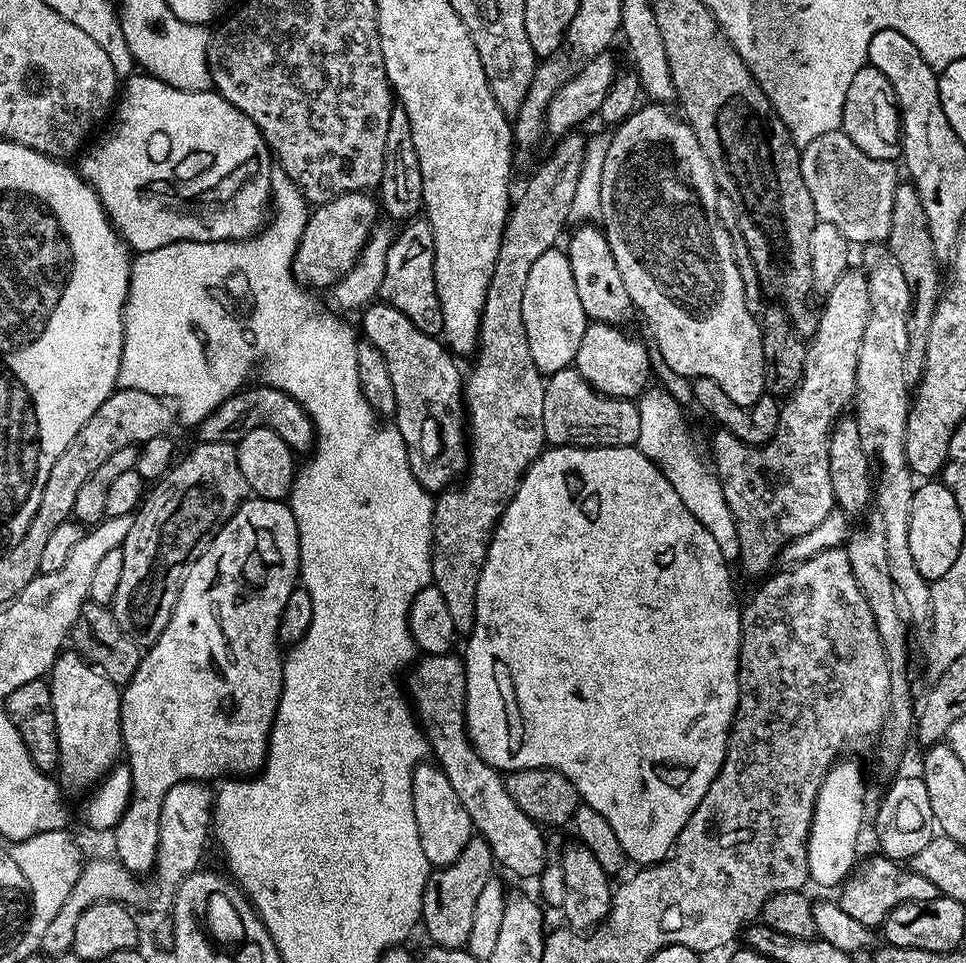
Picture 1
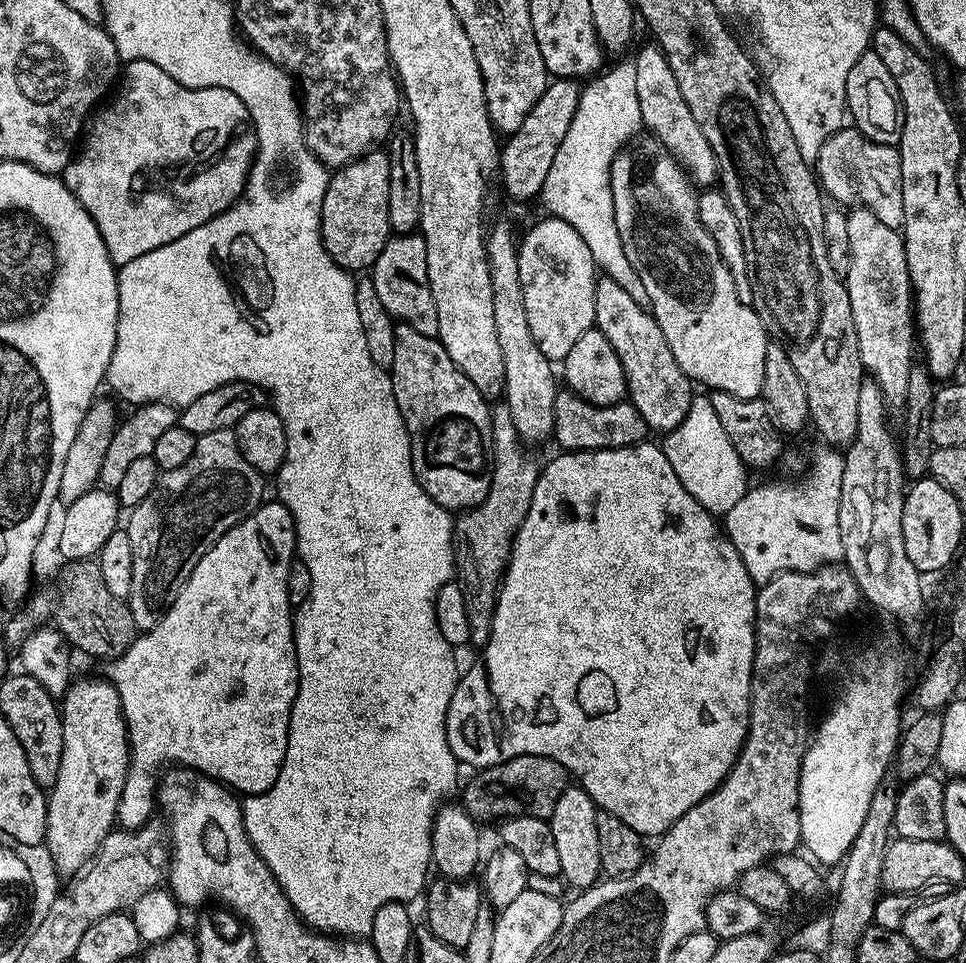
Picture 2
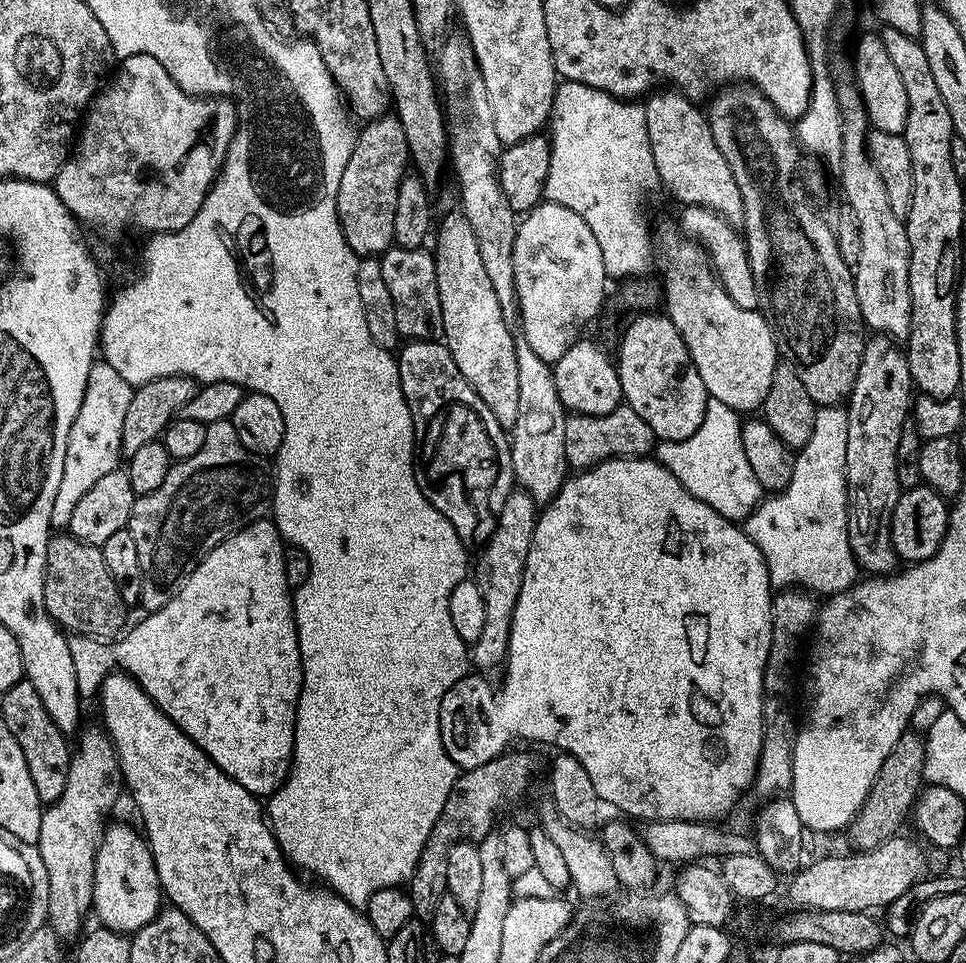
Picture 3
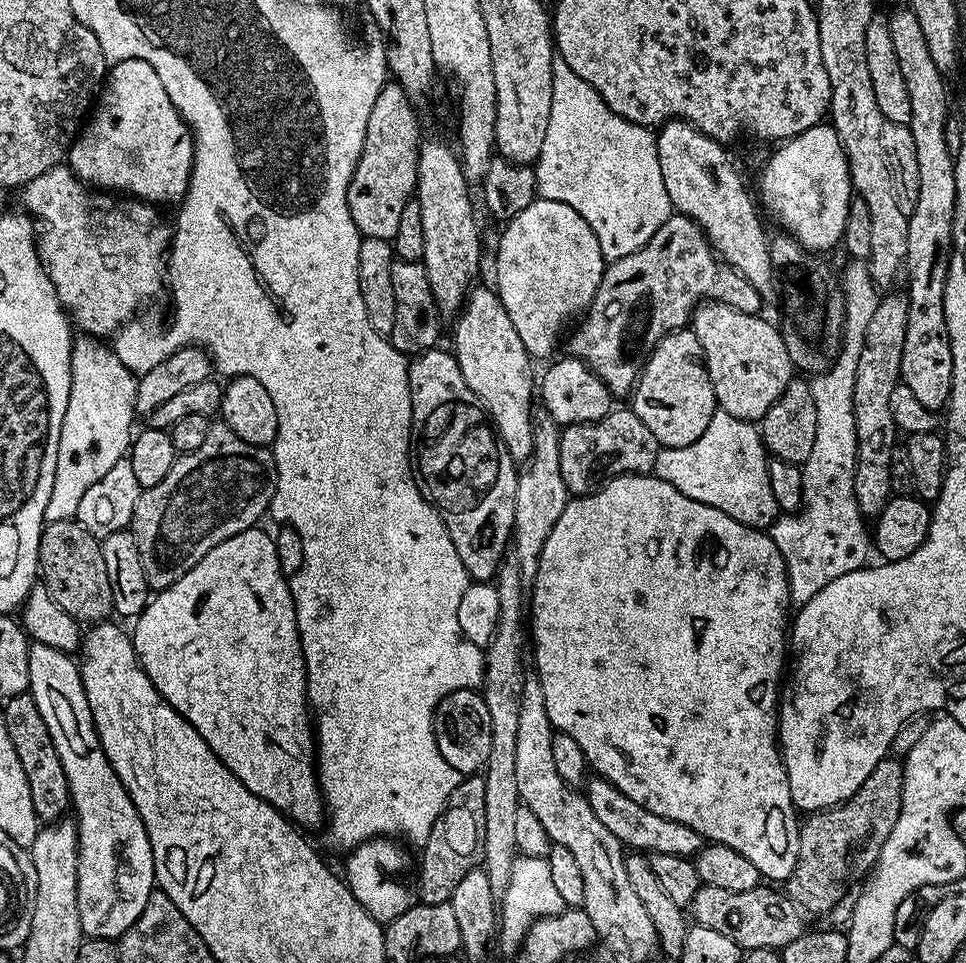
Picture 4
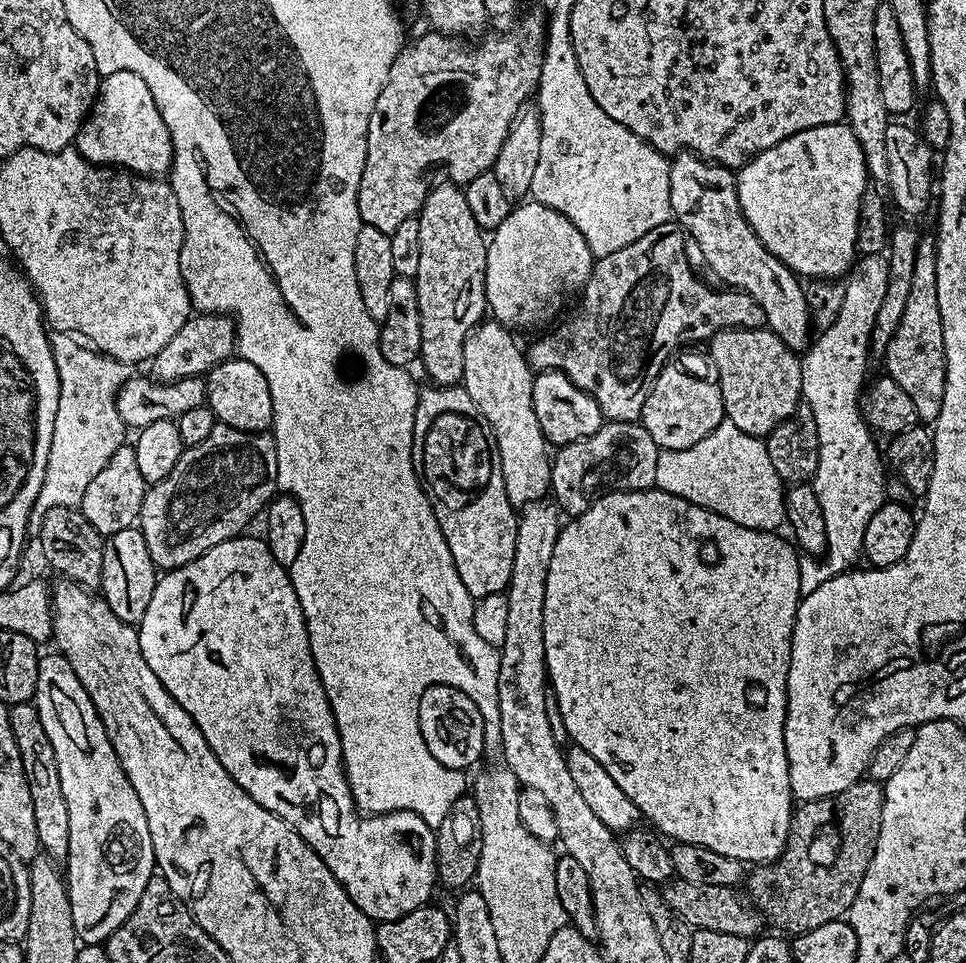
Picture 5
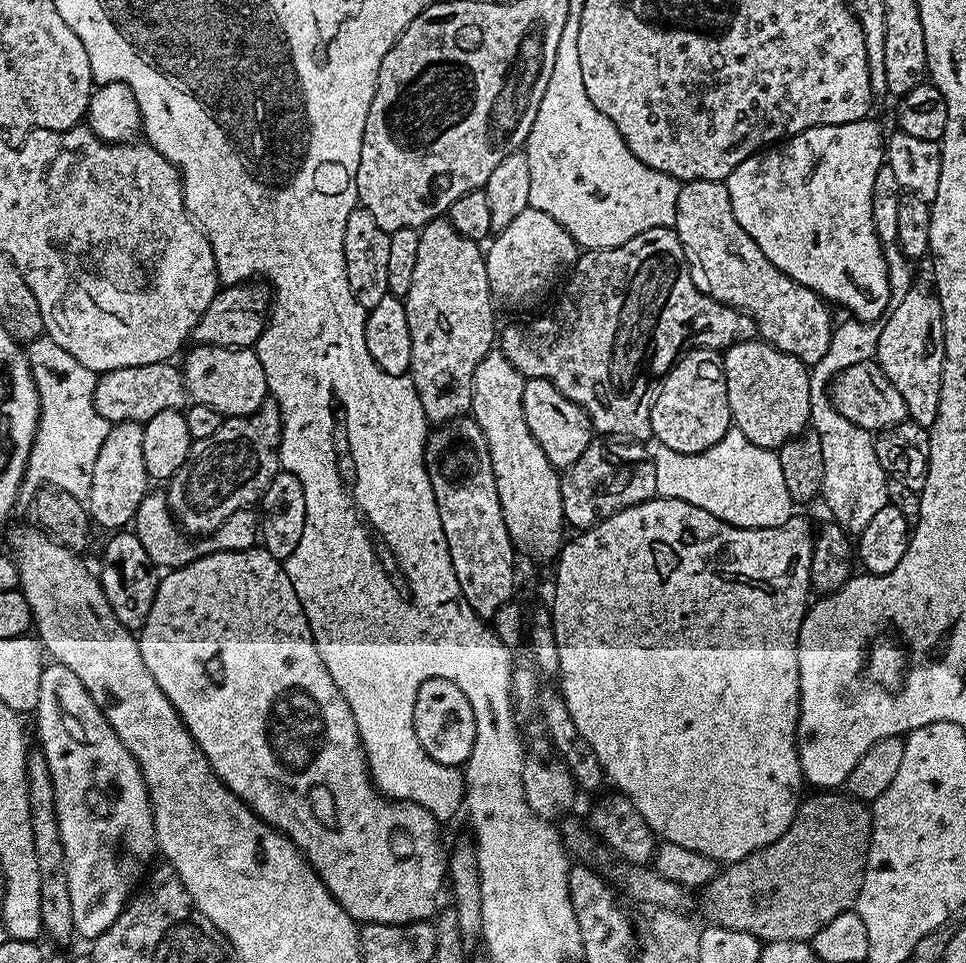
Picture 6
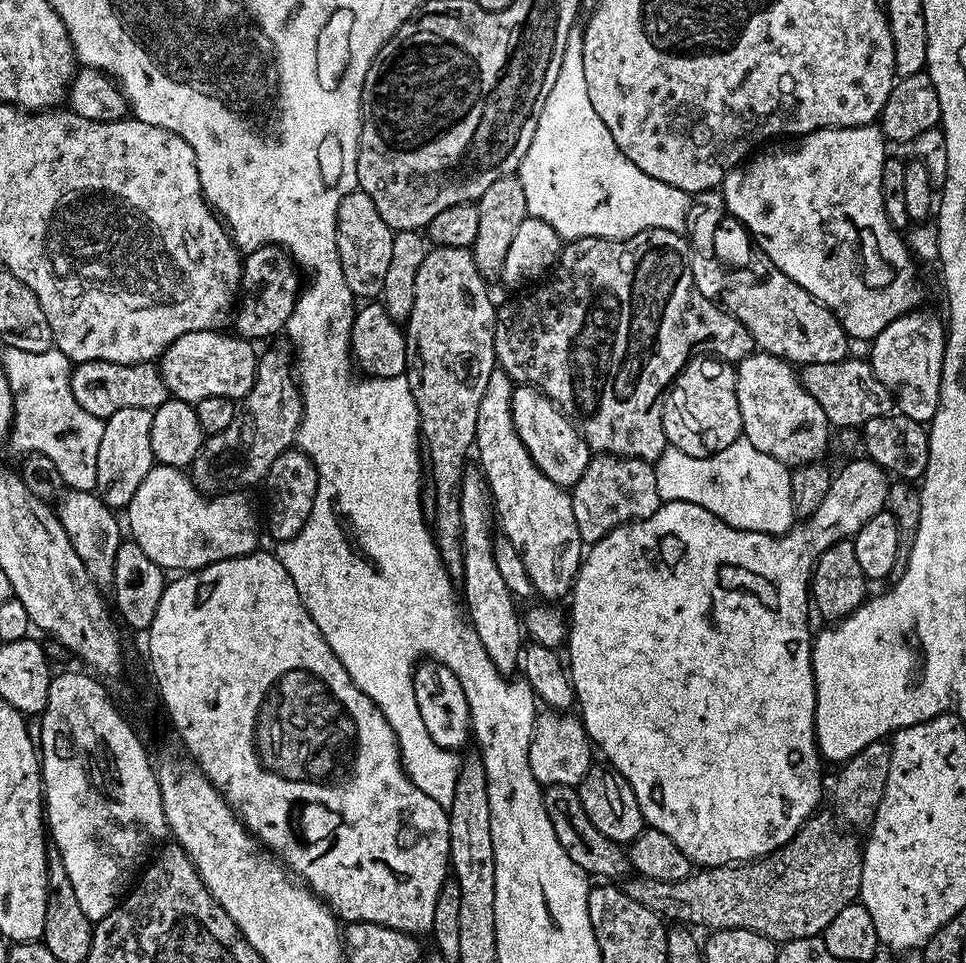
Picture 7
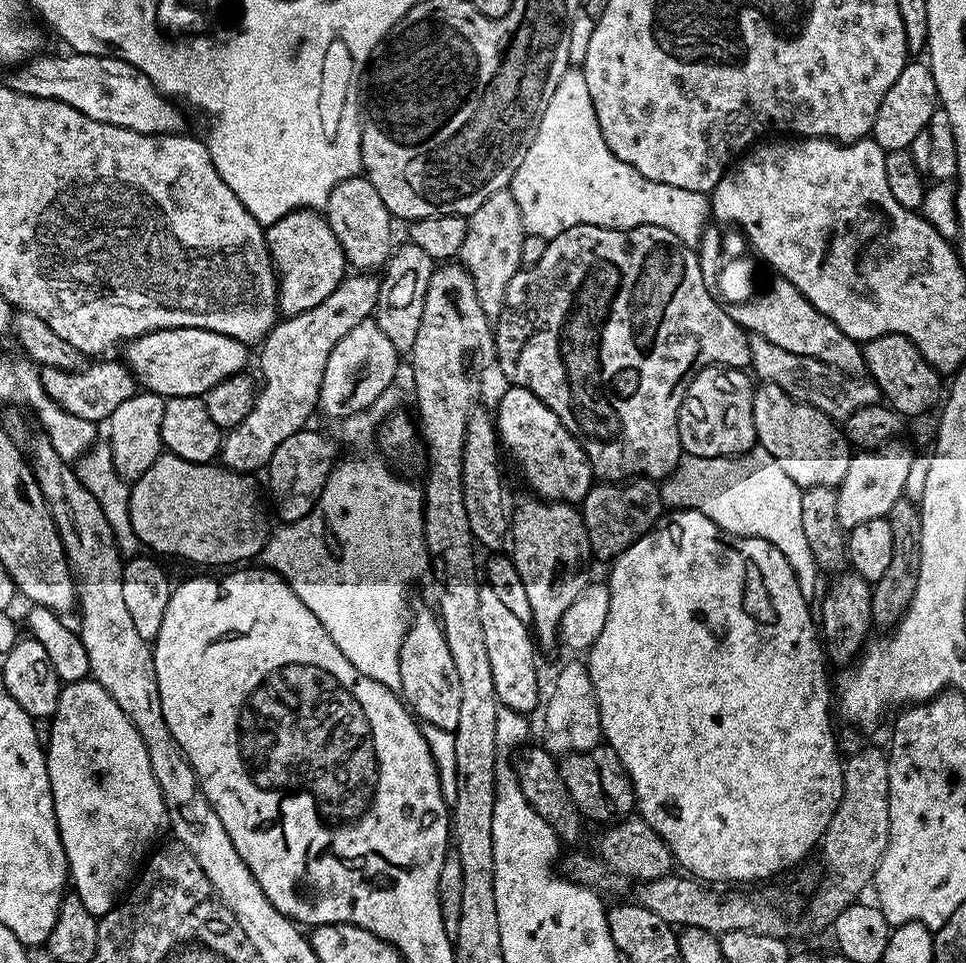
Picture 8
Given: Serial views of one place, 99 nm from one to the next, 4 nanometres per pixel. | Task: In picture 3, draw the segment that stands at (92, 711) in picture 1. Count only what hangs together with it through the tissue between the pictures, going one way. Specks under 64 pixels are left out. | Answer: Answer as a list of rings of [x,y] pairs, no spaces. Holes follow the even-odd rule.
[[[103,727],[86,728],[79,733],[80,741],[77,744],[75,741],[62,798],[44,808],[42,830],[36,843],[48,875],[46,924],[59,938],[77,937],[84,914],[91,909],[96,851],[104,837],[108,811],[115,806],[120,788],[122,792],[120,763],[111,738]]]

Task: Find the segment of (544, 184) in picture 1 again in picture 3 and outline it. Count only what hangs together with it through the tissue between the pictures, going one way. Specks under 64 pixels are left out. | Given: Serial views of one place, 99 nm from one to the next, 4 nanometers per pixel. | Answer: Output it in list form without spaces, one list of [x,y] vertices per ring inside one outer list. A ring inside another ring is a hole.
[[[514,490],[506,498],[496,529],[488,543],[479,549],[480,557],[474,560],[474,579],[478,590],[482,590],[482,602],[486,602],[486,623],[478,642],[470,646],[470,660],[481,673],[488,674],[491,668],[499,669],[508,659],[510,626],[514,606],[518,606],[518,590],[522,590],[522,578],[526,566],[526,554],[530,550],[532,535],[536,529],[538,505],[529,492]]]

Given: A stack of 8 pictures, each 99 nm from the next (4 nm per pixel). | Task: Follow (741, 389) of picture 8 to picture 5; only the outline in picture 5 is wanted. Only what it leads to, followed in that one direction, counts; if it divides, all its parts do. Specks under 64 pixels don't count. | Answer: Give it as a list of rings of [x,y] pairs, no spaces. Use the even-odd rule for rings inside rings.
[[[669,362],[658,374],[650,394],[646,398],[646,406],[642,406],[640,420],[644,429],[654,438],[654,442],[662,450],[686,450],[706,434],[710,434],[726,419],[722,390],[715,375],[703,376],[696,368],[688,364]]]

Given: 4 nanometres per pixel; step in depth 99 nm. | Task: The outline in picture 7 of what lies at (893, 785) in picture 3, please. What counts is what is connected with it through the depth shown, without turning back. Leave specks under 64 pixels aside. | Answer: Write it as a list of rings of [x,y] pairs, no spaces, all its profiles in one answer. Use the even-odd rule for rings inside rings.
[[[824,810],[817,811],[796,831],[790,842],[770,854],[759,856],[757,860],[723,864],[717,868],[700,868],[673,884],[632,874],[623,881],[623,890],[627,896],[634,898],[634,902],[642,902],[646,910],[654,910],[654,914],[665,921],[675,922],[680,926],[708,928],[707,930],[754,930],[774,942],[820,936],[826,926],[834,922],[838,910],[857,903],[862,886],[864,854],[861,841],[856,841],[851,836],[853,833],[845,830],[841,821],[835,815],[832,816],[827,816]]]

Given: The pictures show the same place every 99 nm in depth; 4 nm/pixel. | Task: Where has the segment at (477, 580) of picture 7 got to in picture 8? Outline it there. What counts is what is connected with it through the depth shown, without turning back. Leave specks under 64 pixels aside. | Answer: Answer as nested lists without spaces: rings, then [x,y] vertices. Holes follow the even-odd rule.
[[[487,586],[481,587],[480,593],[478,594],[478,615],[480,621],[482,621],[482,634],[486,637],[486,650],[490,653],[490,670],[494,670],[494,690],[496,691],[497,701],[503,707],[514,710],[515,712],[532,714],[532,711],[536,708],[536,703],[538,703],[537,708],[541,703],[542,692],[540,696],[540,676],[536,673],[536,652],[538,653],[538,648],[534,643],[534,636],[530,631],[529,625],[522,623],[494,595],[494,590]]]

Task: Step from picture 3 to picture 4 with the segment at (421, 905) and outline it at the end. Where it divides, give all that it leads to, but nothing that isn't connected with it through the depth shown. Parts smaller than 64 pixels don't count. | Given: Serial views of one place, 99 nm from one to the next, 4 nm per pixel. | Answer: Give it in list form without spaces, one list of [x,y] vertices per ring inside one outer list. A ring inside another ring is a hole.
[[[468,774],[461,779],[454,792],[450,794],[445,808],[438,814],[430,830],[429,837],[422,845],[420,860],[418,856],[418,875],[414,888],[421,904],[447,904],[451,901],[458,882],[471,868],[481,863],[484,854],[484,835],[486,834],[486,786],[480,774]]]

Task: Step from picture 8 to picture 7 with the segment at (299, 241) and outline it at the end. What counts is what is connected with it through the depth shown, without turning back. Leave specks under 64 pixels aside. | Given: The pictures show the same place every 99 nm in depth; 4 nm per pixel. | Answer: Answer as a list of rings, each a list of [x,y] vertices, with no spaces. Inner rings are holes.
[[[269,246],[247,253],[242,260],[240,291],[234,308],[235,335],[244,340],[259,342],[275,332],[283,333],[296,305],[296,298],[302,291],[299,275],[301,273],[292,257],[279,246]]]

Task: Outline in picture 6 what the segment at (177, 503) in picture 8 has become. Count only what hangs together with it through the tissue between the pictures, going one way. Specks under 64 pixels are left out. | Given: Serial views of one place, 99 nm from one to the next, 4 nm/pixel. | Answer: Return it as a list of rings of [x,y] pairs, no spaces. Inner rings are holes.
[[[152,490],[144,496],[132,524],[133,531],[145,547],[146,554],[150,555],[152,564],[162,570],[180,568],[200,556],[214,552],[241,552],[255,547],[259,541],[259,515],[250,508],[236,511],[224,521],[218,531],[207,537],[196,541],[185,537],[174,521],[171,509],[168,507],[167,495],[163,491]]]

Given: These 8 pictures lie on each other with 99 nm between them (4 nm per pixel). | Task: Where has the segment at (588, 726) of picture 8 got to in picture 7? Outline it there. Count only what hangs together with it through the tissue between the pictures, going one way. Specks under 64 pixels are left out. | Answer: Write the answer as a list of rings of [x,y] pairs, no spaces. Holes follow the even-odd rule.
[[[544,710],[537,715],[530,738],[530,770],[541,786],[571,784],[579,786],[594,763],[594,745],[588,739],[579,715],[564,710]]]

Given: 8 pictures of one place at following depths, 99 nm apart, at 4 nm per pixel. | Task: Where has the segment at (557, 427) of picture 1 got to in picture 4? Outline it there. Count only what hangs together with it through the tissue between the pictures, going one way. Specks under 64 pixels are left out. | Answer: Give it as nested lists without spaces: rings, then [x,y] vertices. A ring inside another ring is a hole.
[[[613,407],[598,422],[589,424],[570,424],[560,433],[560,445],[558,446],[558,466],[562,466],[562,482],[566,482],[566,490],[573,497],[587,496],[589,492],[595,492],[601,484],[613,480],[615,476],[634,476],[648,474],[656,467],[656,454],[658,445],[654,434],[646,430],[646,422],[638,418],[638,414],[632,412],[631,407]]]

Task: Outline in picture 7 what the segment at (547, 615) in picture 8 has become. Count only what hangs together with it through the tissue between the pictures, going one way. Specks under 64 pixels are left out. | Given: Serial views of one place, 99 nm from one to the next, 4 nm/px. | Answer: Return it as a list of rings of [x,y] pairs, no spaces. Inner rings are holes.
[[[503,370],[490,374],[486,382],[486,394],[482,394],[482,402],[478,405],[478,426],[476,427],[475,455],[480,455],[478,467],[488,481],[488,490],[494,505],[494,516],[498,521],[499,531],[514,546],[521,556],[530,582],[535,591],[545,601],[556,602],[559,596],[567,597],[572,591],[572,583],[580,569],[582,559],[582,541],[578,534],[578,522],[574,522],[574,506],[572,497],[565,489],[559,488],[530,458],[530,450],[522,446],[522,438],[518,438],[518,430],[512,417],[512,390],[514,382]]]

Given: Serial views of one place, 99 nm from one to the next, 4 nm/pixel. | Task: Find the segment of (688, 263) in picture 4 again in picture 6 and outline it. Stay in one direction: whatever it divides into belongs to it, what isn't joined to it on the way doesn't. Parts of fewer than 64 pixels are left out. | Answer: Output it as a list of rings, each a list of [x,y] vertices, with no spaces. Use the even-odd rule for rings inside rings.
[[[672,228],[646,230],[630,238],[630,242],[622,242],[622,246],[581,251],[570,269],[568,285],[552,313],[525,324],[508,324],[505,328],[503,325],[498,336],[499,351],[510,358],[514,370],[527,379],[549,380],[570,398],[570,402],[586,410],[597,433],[604,432],[600,434],[608,438],[647,441],[652,436],[650,414],[654,385],[667,376],[691,336],[696,336],[700,343],[697,345],[712,350],[723,350],[737,342],[750,342],[758,336],[752,316],[718,302],[699,283],[696,285],[692,281],[688,262],[690,264],[689,253]]]

